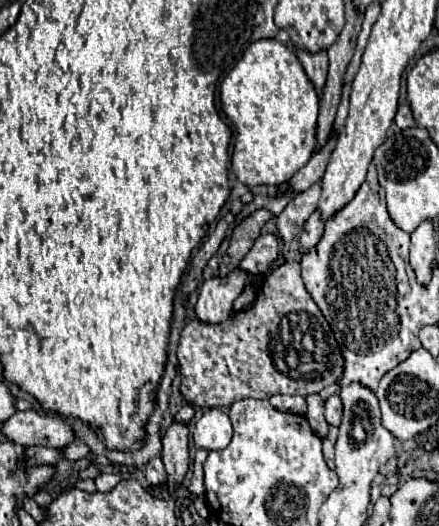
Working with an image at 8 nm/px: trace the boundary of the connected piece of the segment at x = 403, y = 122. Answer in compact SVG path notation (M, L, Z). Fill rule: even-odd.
M405 103L405 105L399 105L397 115L395 115L395 125L397 125L399 129L407 129L407 127L413 127L413 125L415 125L411 107L409 107L407 103Z

